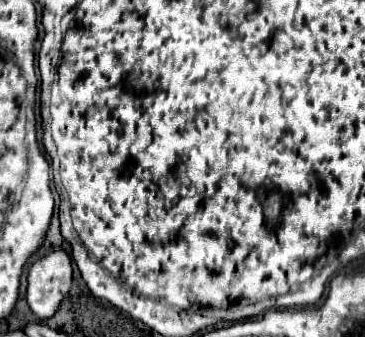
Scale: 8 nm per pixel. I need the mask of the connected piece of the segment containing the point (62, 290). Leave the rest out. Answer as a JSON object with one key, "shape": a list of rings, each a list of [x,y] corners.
{"shape":[[[63,247],[47,251],[29,267],[27,303],[37,317],[47,319],[57,311],[69,287],[71,287],[71,259],[67,251]]]}

